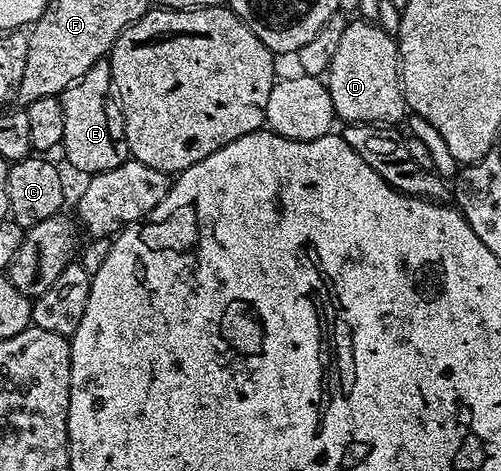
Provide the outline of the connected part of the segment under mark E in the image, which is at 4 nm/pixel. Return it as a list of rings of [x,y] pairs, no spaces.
[[[107,58],[94,61],[83,77],[60,92],[58,98],[63,118],[62,152],[74,170],[85,171],[85,176],[91,177],[118,169],[118,165],[129,159],[124,118],[112,89],[112,64]]]

